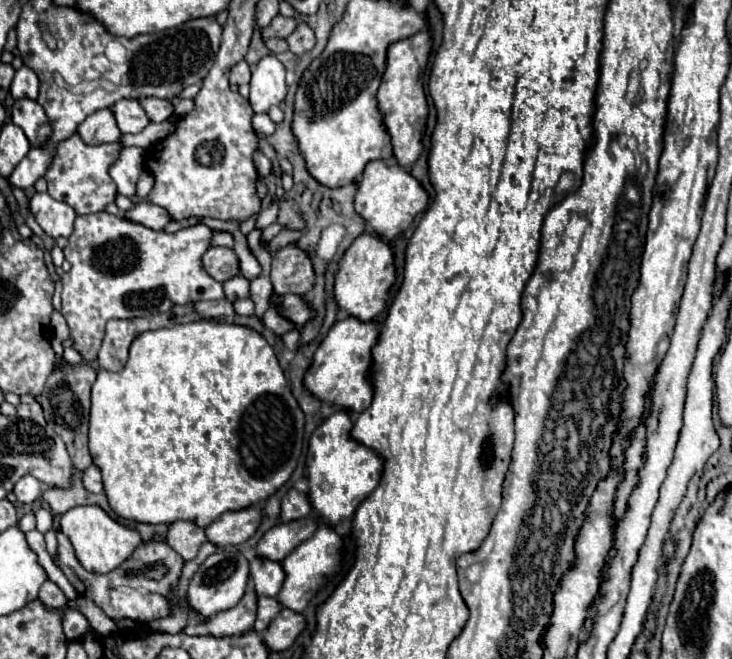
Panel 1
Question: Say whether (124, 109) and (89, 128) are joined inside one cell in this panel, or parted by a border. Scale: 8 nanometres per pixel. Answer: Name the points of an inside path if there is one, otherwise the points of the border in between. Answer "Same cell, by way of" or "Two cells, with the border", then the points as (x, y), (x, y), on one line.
Two cells, with the border (110, 108), (111, 112), (113, 112), (115, 120), (117, 121), (118, 129), (121, 131), (122, 135)

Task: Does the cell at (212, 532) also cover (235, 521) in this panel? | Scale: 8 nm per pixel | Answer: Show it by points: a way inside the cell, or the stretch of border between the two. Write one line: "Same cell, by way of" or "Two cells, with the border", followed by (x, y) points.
Same cell, by way of (223, 525)

